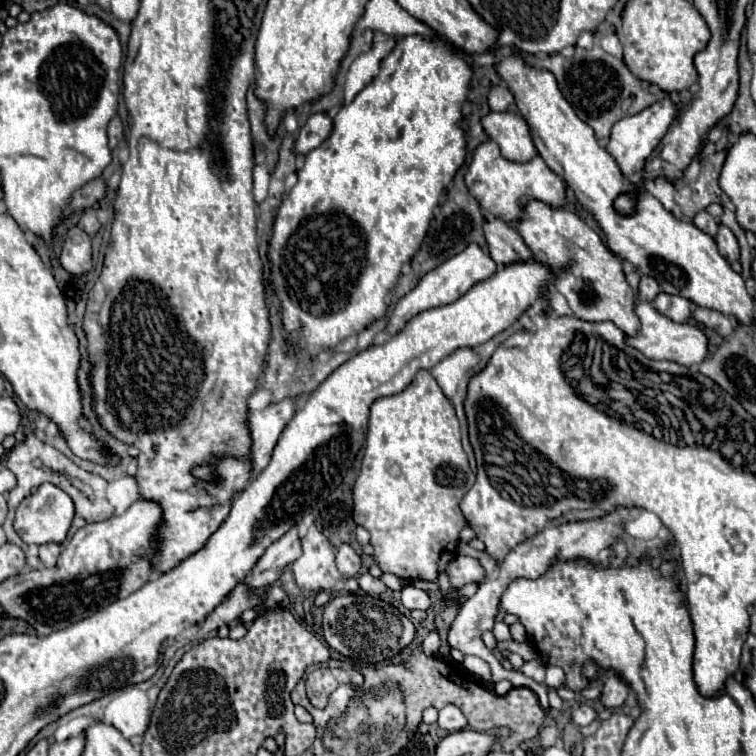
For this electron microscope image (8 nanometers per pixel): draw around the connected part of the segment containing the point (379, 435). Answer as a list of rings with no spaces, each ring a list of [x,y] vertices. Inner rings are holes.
[[[418,370],[416,378],[412,380],[412,384],[402,390],[400,394],[394,396],[386,396],[386,398],[378,398],[372,408],[370,408],[370,424],[368,424],[368,434],[366,434],[366,452],[364,452],[364,460],[362,460],[362,470],[360,476],[356,478],[354,484],[354,522],[364,526],[370,532],[370,544],[374,546],[374,562],[378,562],[382,572],[390,572],[402,580],[428,580],[428,582],[436,582],[438,574],[446,570],[446,566],[450,564],[450,560],[454,558],[452,554],[458,548],[458,538],[460,538],[460,530],[468,526],[462,510],[460,510],[460,500],[466,496],[466,492],[472,488],[472,484],[476,482],[476,474],[470,470],[468,466],[468,458],[466,452],[462,450],[460,444],[460,424],[454,412],[454,406],[450,404],[450,400],[444,396],[442,388],[438,386],[436,378],[428,372],[428,370]]]

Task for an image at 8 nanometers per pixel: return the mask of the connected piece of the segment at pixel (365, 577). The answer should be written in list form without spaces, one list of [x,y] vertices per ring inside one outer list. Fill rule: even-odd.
[[[362,574],[362,576],[358,578],[358,582],[360,582],[360,588],[362,588],[364,592],[368,592],[368,594],[382,594],[382,592],[386,590],[386,586],[382,584],[382,580],[374,578],[372,574]]]

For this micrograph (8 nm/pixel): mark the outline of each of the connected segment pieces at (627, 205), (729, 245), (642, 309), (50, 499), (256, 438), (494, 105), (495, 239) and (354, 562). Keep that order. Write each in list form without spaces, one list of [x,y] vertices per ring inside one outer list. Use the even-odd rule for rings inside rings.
[[[622,194],[622,196],[616,198],[614,206],[616,206],[618,212],[622,212],[622,214],[630,214],[630,212],[634,210],[634,198],[632,198],[630,194]]]
[[[720,224],[718,228],[718,234],[714,236],[716,240],[716,246],[718,246],[718,252],[726,258],[726,262],[736,262],[740,258],[740,250],[738,250],[738,242],[736,242],[736,236],[732,234],[730,228],[726,228],[724,224]]]
[[[638,302],[634,312],[640,320],[640,328],[634,336],[626,336],[626,344],[634,346],[636,350],[642,350],[642,354],[646,354],[650,360],[674,360],[684,366],[692,366],[692,364],[700,364],[706,358],[708,338],[694,324],[672,322],[670,318],[656,312],[648,302]]]
[[[46,484],[46,486],[40,486],[34,494],[30,494],[30,498],[22,500],[22,504],[16,510],[14,530],[26,544],[38,544],[38,546],[48,544],[48,542],[62,544],[70,530],[72,518],[74,518],[72,498],[64,490],[58,490],[58,486]]]
[[[284,398],[282,402],[270,404],[264,410],[252,412],[248,416],[248,428],[252,436],[252,472],[254,476],[264,470],[270,462],[272,450],[288,424],[288,420],[294,416],[296,400]]]
[[[500,84],[500,86],[490,88],[488,104],[490,104],[490,110],[494,110],[494,112],[516,112],[516,114],[518,114],[514,96],[512,96],[512,92],[508,90],[506,84]]]
[[[500,218],[488,220],[484,224],[484,234],[488,240],[490,256],[498,266],[534,260],[530,248],[522,240],[522,236],[514,228],[510,228],[504,220],[500,220]]]
[[[342,544],[336,550],[336,566],[346,578],[350,578],[350,576],[358,574],[358,570],[362,566],[362,558],[350,544]]]

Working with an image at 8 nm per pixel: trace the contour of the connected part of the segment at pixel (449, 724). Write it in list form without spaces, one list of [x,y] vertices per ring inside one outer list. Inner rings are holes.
[[[448,704],[440,710],[440,718],[438,718],[438,726],[442,730],[448,730],[448,732],[456,732],[456,730],[462,730],[468,726],[468,720],[466,716],[460,712],[458,706],[454,704]]]

